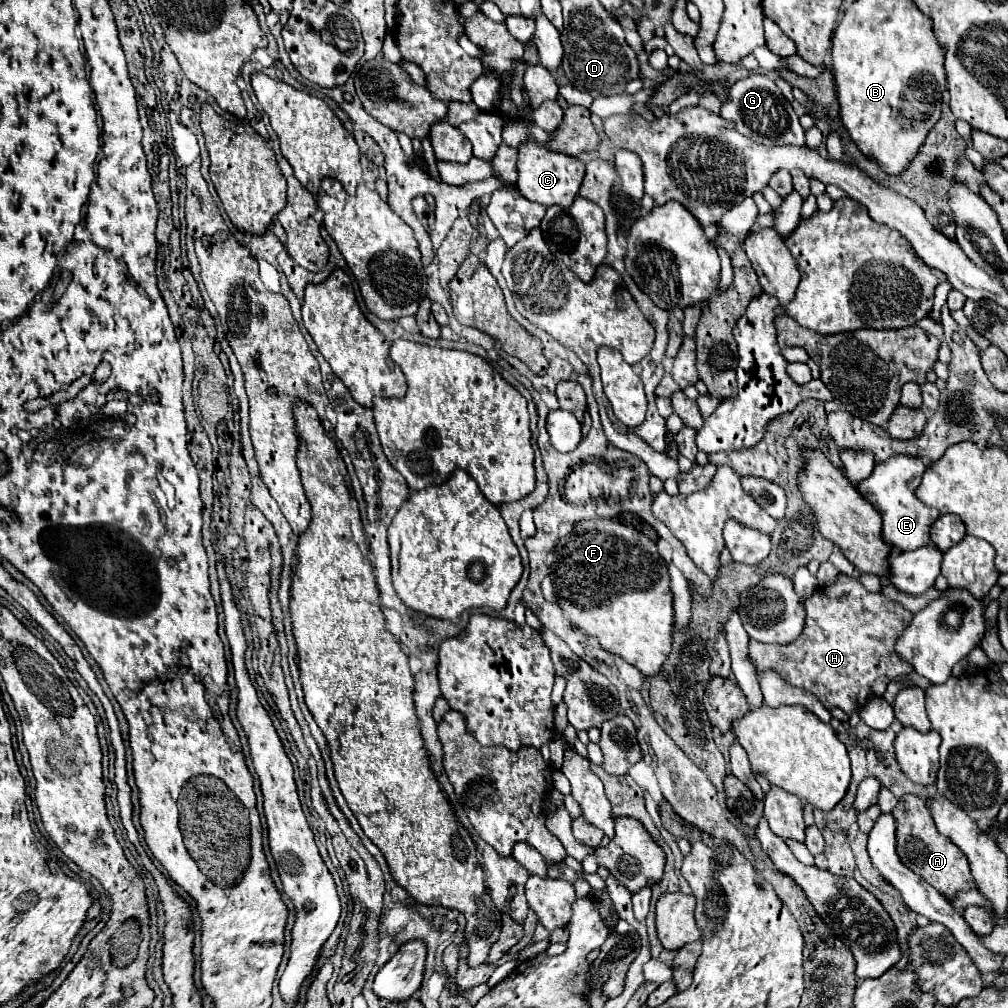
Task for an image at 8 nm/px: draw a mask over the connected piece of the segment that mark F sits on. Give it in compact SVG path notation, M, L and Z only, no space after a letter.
M582 520L580 524L574 526L574 530L558 542L556 546L556 552L554 552L554 562L550 566L550 574L552 574L552 582L554 582L554 588L556 588L556 598L558 598L558 604L560 608L564 610L564 614L582 630L586 632L588 636L594 636L600 640L600 646L620 658L624 658L628 664L636 666L642 674L646 676L656 676L660 666L664 664L664 660L668 658L670 654L670 648L672 648L672 630L674 630L674 610L672 610L672 602L674 602L674 594L670 590L670 574L668 574L668 564L666 560L658 554L656 550L656 544L646 538L642 532L638 532L634 526L628 526L628 524L622 524L618 520Z

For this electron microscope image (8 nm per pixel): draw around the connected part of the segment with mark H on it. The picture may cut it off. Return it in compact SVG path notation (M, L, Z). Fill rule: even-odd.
M840 574L832 586L820 588L810 598L806 598L804 606L806 606L806 626L804 632L792 644L780 646L750 640L748 652L758 670L774 668L788 684L812 692L826 708L838 706L846 714L852 714L854 710L862 708L868 696L882 696L886 692L888 682L892 682L896 676L906 676L912 672L912 666L908 662L902 662L894 650L896 640L912 622L912 612L904 610L900 604L884 598L882 594L868 592L860 584L860 580Z

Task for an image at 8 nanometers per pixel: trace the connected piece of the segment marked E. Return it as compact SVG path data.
M896 454L886 462L876 464L870 478L862 480L858 486L860 494L882 514L884 540L890 546L900 548L902 552L926 546L930 542L930 526L940 516L938 510L926 506L916 498L916 488L922 482L924 470L926 470L926 462L922 462L922 458L906 458L904 454Z

